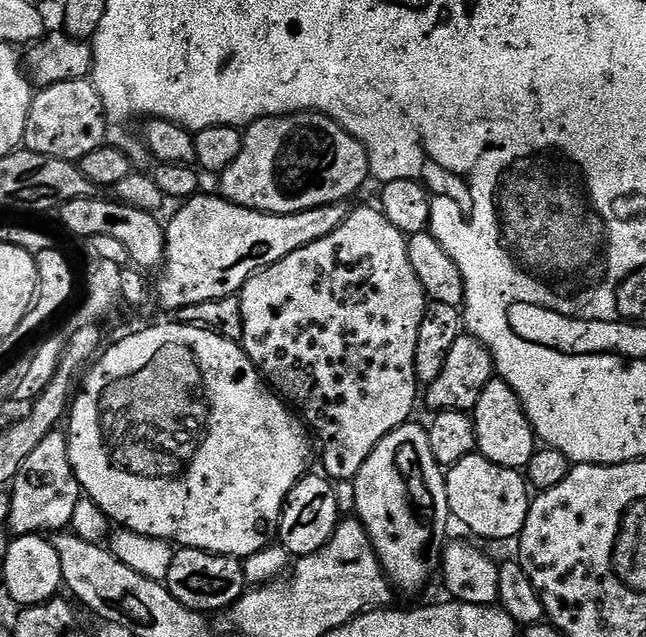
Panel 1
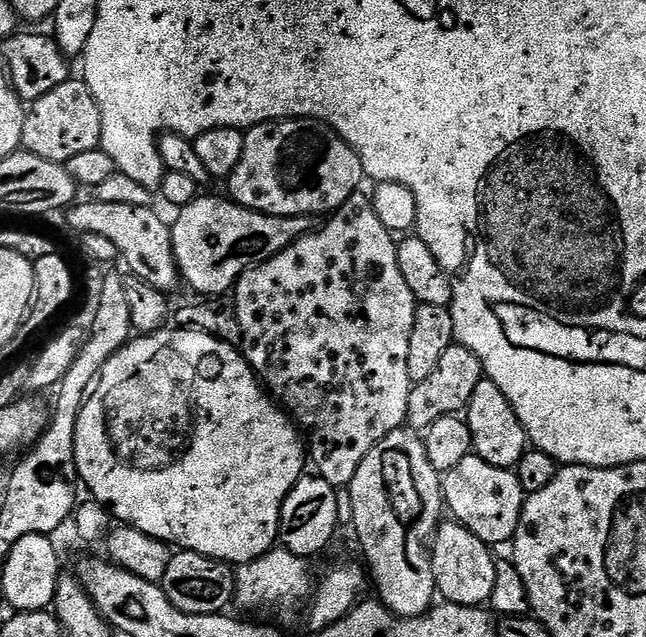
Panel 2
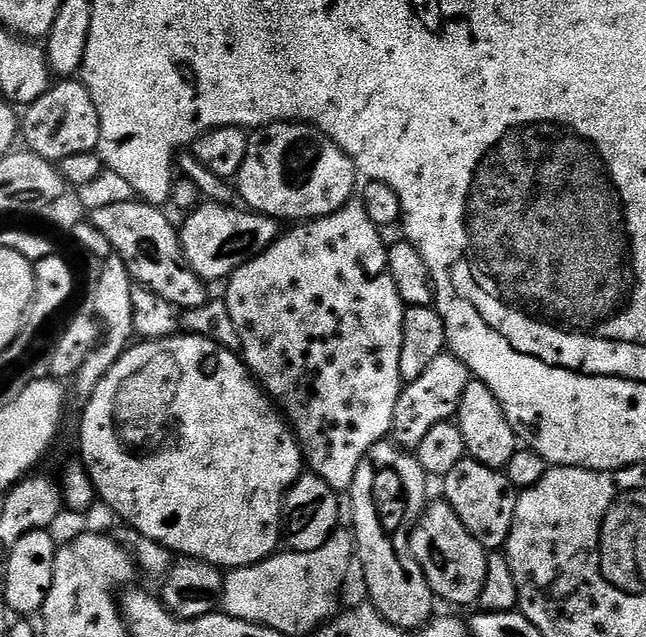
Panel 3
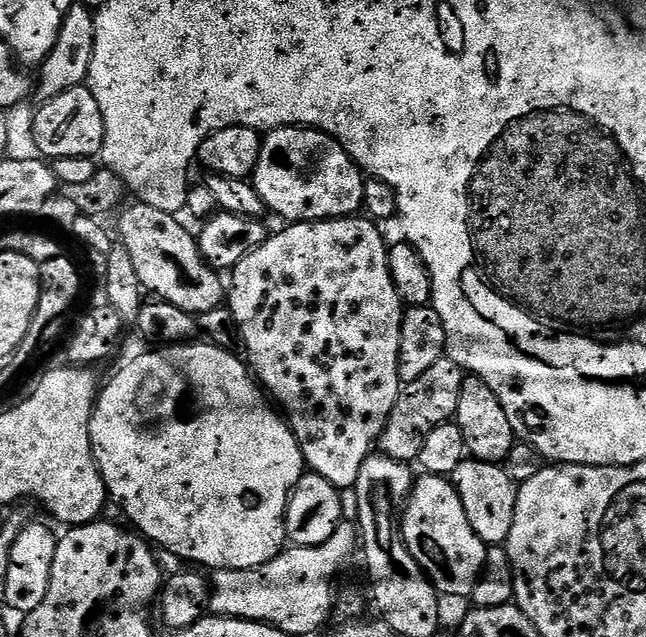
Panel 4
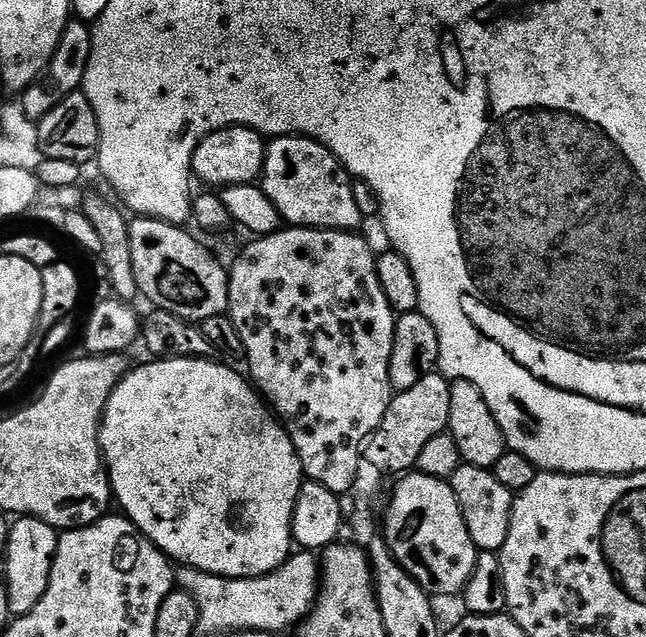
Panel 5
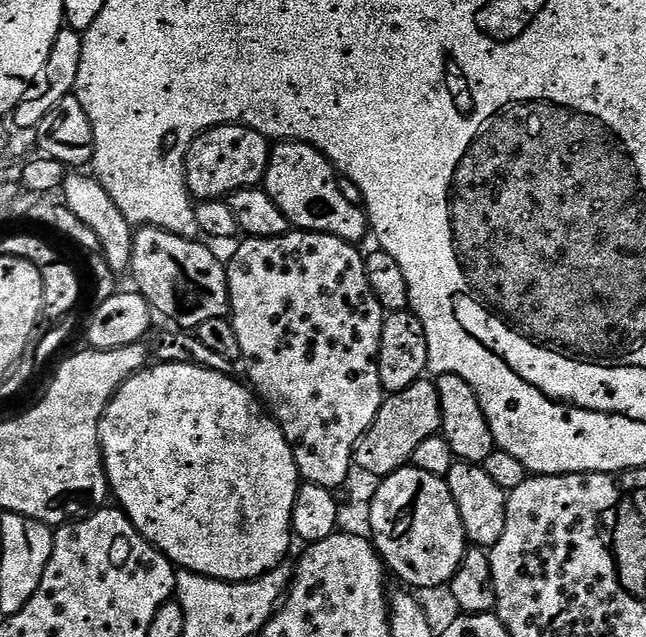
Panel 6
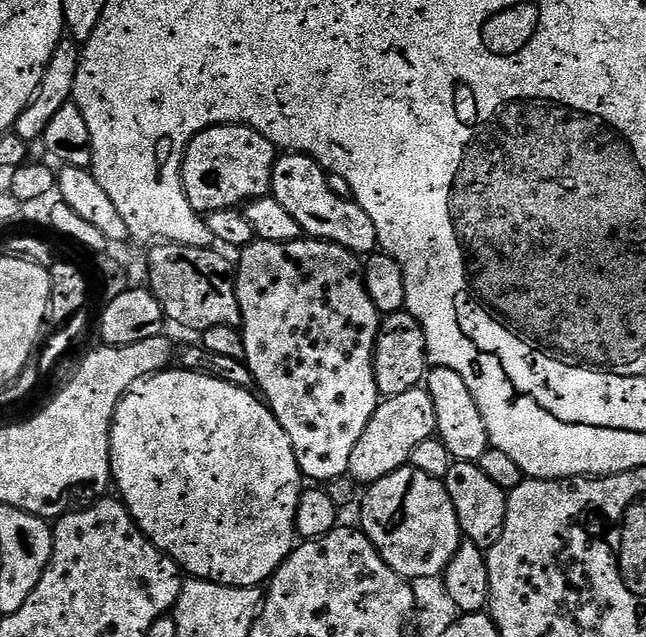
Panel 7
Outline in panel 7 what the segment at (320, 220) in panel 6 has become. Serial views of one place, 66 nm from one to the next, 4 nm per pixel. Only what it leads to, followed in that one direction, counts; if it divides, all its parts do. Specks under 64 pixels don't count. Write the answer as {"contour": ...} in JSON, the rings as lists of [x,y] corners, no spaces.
{"contour":[[[284,152],[276,158],[270,195],[296,219],[305,237],[329,240],[361,258],[367,257],[377,251],[380,243],[374,222],[370,222],[370,214],[359,208],[355,200],[338,198],[338,194],[330,190],[328,178],[329,173],[313,156],[306,156],[302,152]]]}

